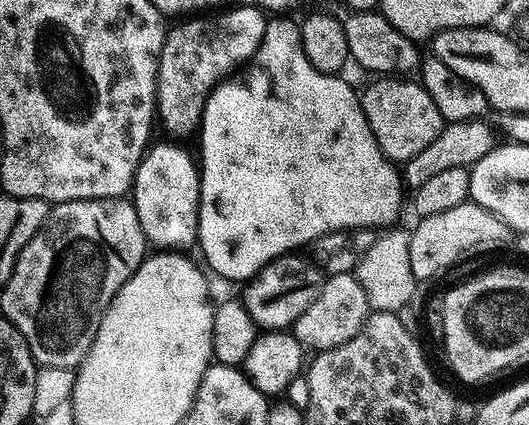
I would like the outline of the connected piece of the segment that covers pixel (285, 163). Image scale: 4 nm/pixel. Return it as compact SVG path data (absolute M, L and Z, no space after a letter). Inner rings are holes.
M273 17L268 20L265 28L265 36L263 41L259 45L259 49L249 60L247 66L244 68L245 76L242 79L233 79L234 77L226 78L224 81L217 83L217 85L210 91L209 96L205 98L205 108L201 114L201 125L199 128L199 136L201 135L201 159L199 155L199 174L201 176L201 205L197 209L197 237L199 240L199 248L205 254L205 259L209 262L208 270L212 273L222 275L225 278L234 279L236 281L248 281L257 274L258 271L262 271L269 263L274 259L279 259L288 256L290 253L296 252L301 249L304 243L309 243L312 239L317 239L320 235L325 235L328 231L349 231L354 229L375 229L379 223L389 223L387 225L396 224L398 221L397 214L401 211L401 179L399 171L396 166L390 160L385 158L383 152L379 149L379 145L375 141L375 137L371 133L371 129L367 125L367 117L361 112L361 104L359 102L358 92L353 92L353 87L347 80L341 79L340 74L328 75L322 71L317 71L311 65L311 61L307 61L307 57L301 52L301 35L299 27L296 22L292 23L289 17Z

